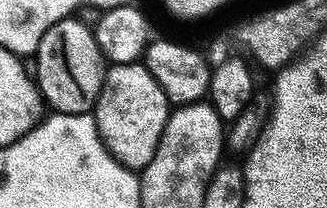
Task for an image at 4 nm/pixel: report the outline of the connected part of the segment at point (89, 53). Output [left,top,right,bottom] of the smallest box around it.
[35,18,107,114]

